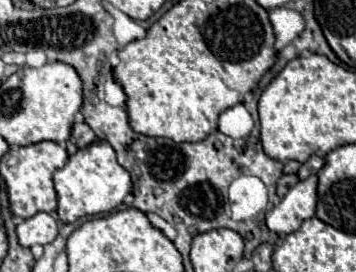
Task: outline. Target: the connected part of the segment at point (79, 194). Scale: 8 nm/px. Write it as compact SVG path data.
M95 140L83 150L69 156L69 162L53 176L57 192L57 216L61 222L75 222L89 214L101 214L123 204L125 196L131 192L129 172L117 164L115 150L109 142Z

